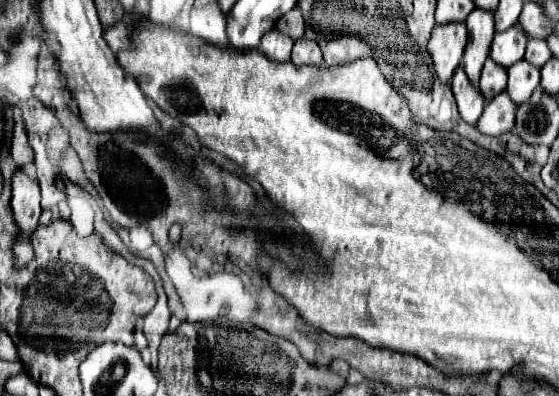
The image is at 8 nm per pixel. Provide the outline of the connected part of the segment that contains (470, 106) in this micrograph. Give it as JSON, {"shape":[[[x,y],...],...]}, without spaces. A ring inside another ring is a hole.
{"shape":[[[459,66],[455,70],[455,76],[453,76],[453,94],[457,98],[457,106],[459,106],[459,114],[463,116],[465,122],[469,124],[475,124],[479,120],[479,116],[483,114],[483,108],[485,108],[485,96],[481,94],[481,90],[477,90],[471,80],[465,76],[465,70],[463,66]]]}

